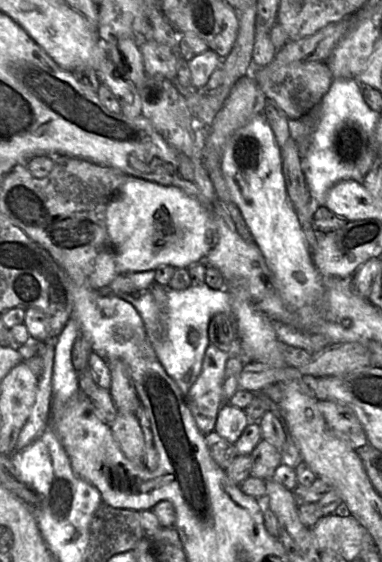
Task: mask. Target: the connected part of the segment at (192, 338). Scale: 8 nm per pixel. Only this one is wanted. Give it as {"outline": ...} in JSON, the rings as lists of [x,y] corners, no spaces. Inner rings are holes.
{"outline":[[[206,283],[191,285],[185,290],[174,290],[167,287],[167,304],[162,309],[154,300],[154,297],[146,291],[131,293],[126,296],[126,301],[131,303],[141,316],[146,331],[150,336],[156,336],[162,328],[158,340],[153,342],[153,349],[157,359],[165,372],[175,381],[184,396],[196,381],[202,368],[205,351],[210,344],[208,337],[208,325],[211,318],[218,313],[225,313],[232,317],[232,297],[224,288],[214,290]]]}

